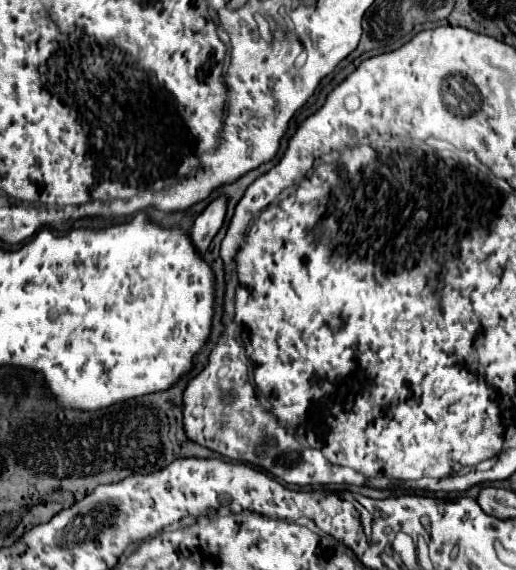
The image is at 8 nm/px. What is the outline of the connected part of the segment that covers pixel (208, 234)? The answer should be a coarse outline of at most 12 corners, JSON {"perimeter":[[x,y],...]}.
{"perimeter":[[220,196],[194,220],[190,240],[204,254],[220,230],[226,198]]}

